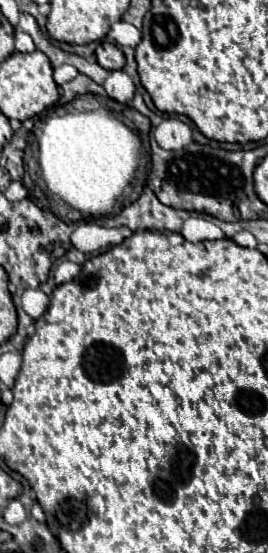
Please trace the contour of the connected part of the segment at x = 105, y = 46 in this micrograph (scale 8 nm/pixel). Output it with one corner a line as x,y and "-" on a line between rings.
108,40
98,42
96,46
96,60
104,70
122,70
124,68
124,54
118,46
114,46

